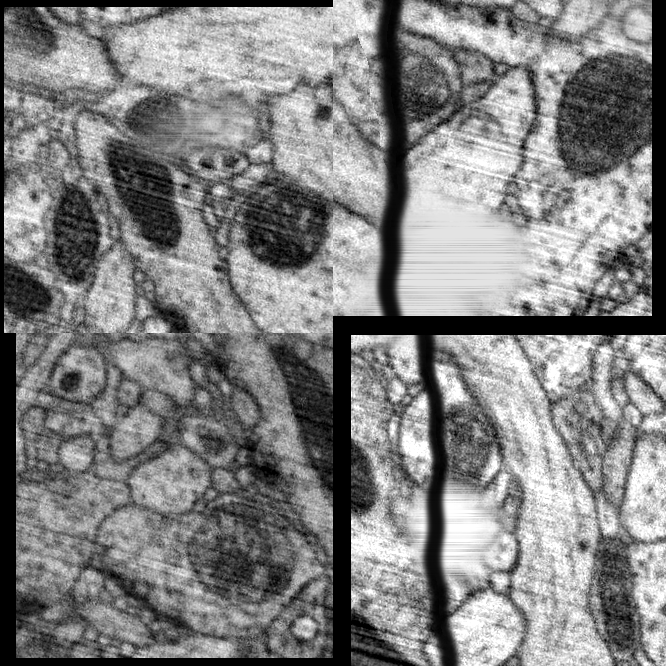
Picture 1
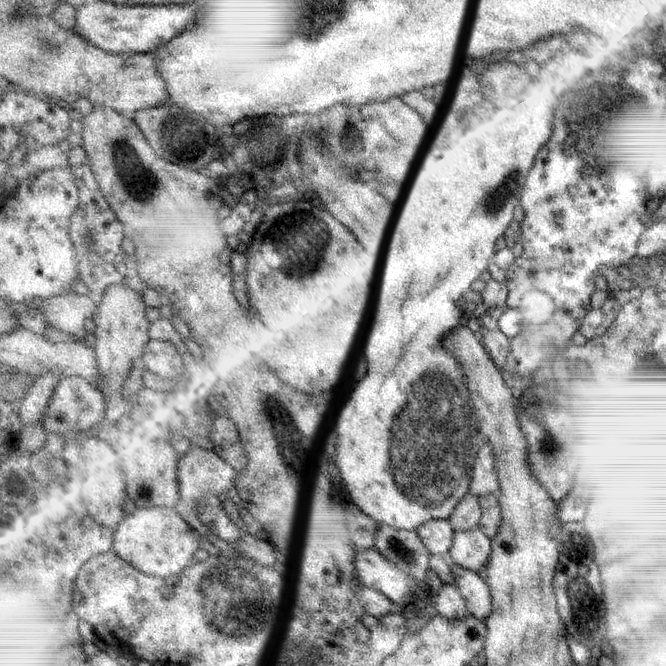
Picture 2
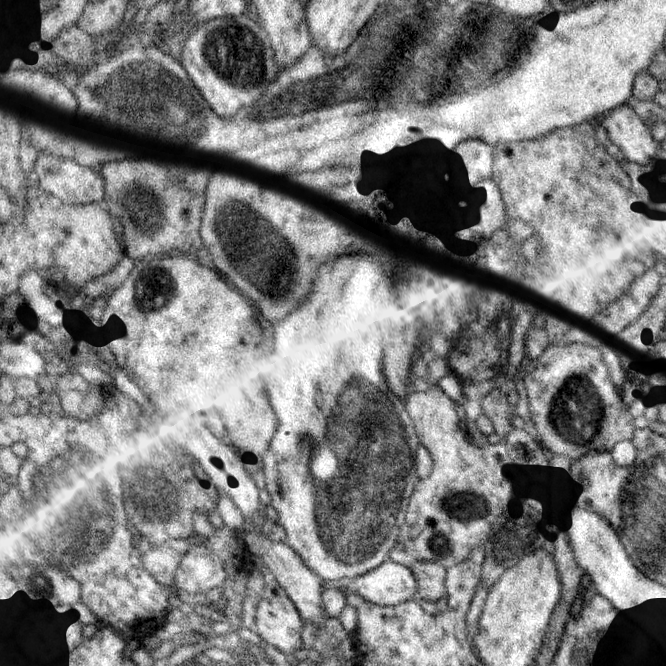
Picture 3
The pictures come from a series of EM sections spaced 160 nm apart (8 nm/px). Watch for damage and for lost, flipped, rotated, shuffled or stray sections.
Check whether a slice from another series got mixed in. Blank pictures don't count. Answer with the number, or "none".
none

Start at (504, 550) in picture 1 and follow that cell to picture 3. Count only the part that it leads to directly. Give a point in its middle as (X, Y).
(388, 584)

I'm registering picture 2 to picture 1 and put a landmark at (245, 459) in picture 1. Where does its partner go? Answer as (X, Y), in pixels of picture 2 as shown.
(223, 506)

